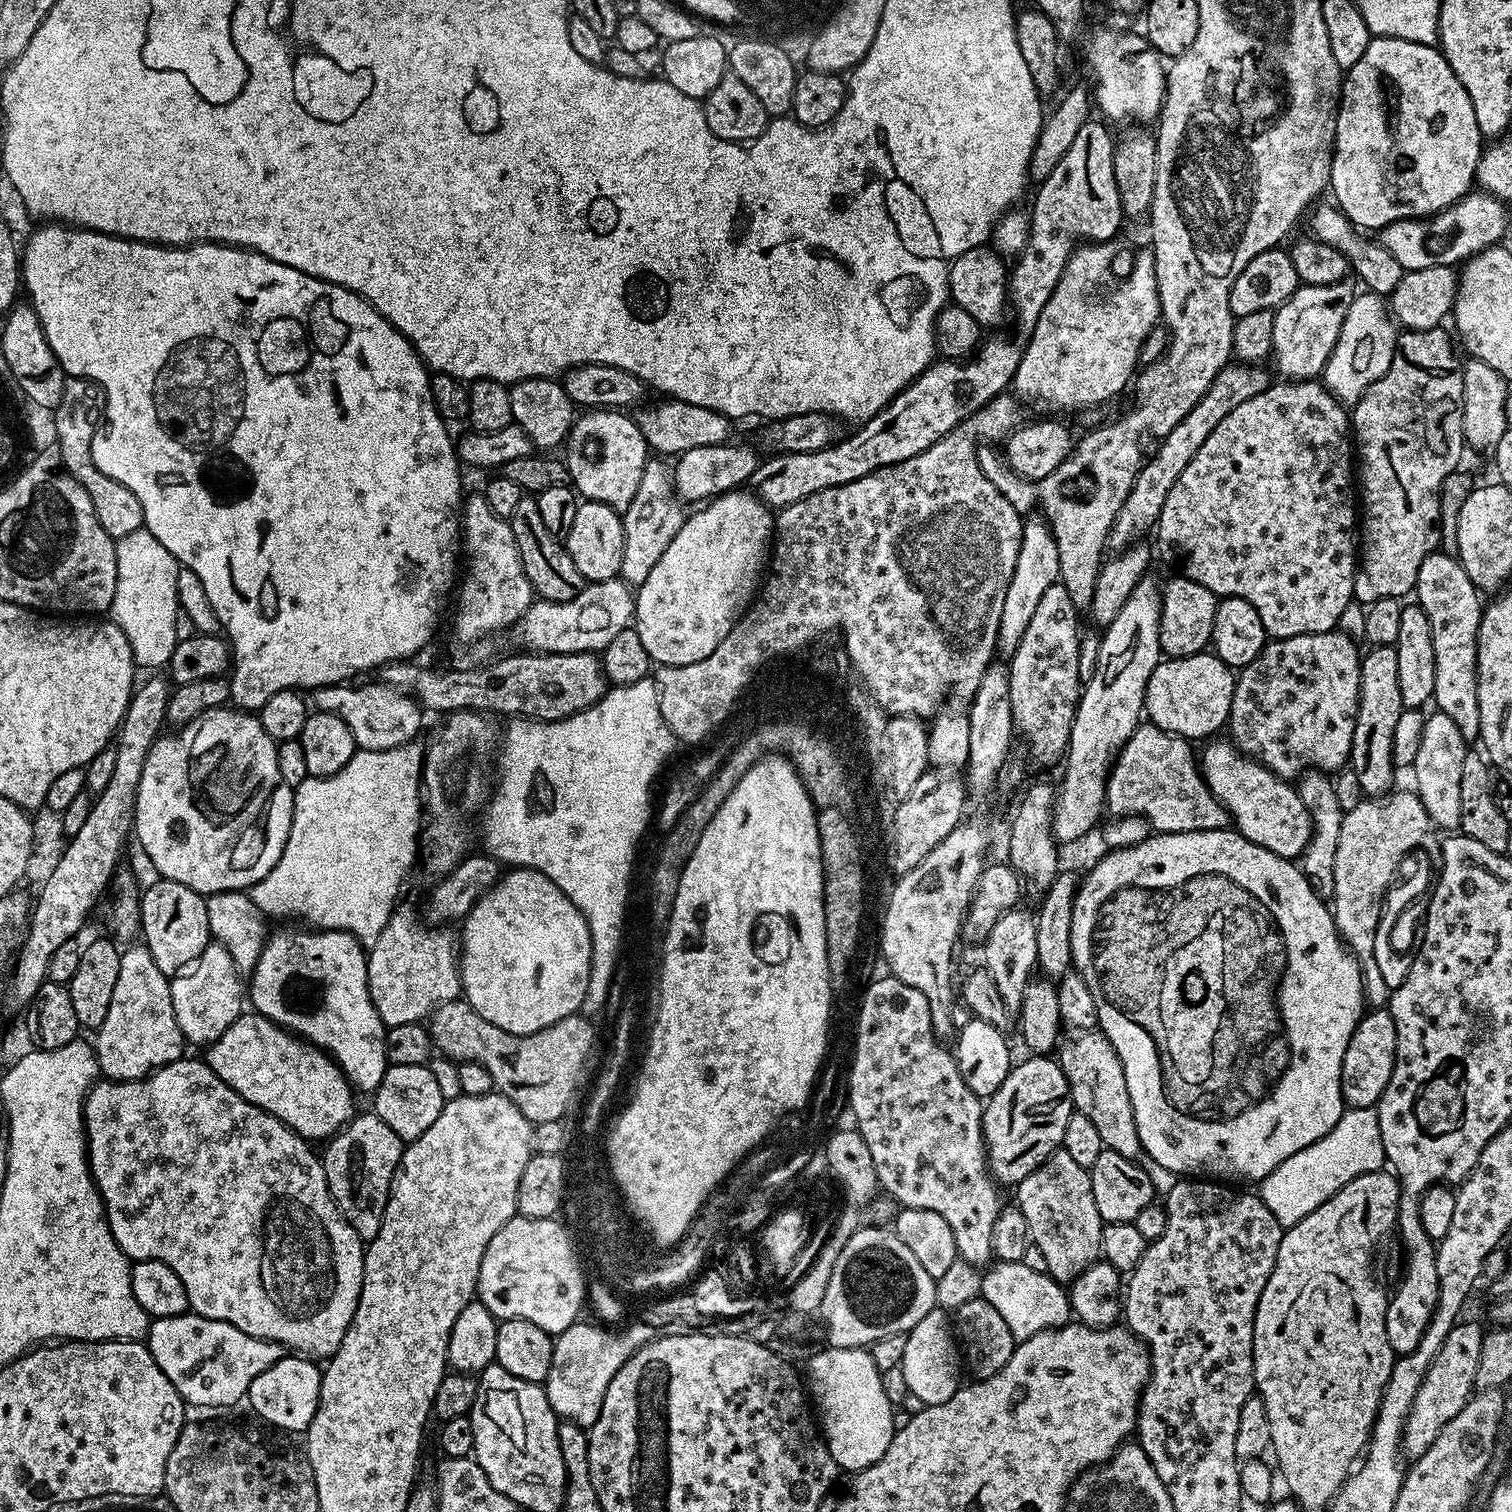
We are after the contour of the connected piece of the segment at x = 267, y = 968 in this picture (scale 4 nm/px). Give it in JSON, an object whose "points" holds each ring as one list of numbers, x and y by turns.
{"points":[[296,926,300,928,280,928,276,933,269,935,264,941,264,948,260,952,258,962,253,966,250,975,246,980,246,996,252,999,251,1007,259,1012,261,1016,272,1020,280,1028,286,1028,289,1032,306,1040,310,1044,315,1044,317,1048,327,1052,329,1056,335,1060,337,1066,344,1071,344,1077,348,1079,349,1084,357,1093,368,1092,375,1093,377,1086,382,1082,382,1074,388,1068,388,1059,386,1058,386,1042,384,1041,384,1033,386,1025,382,1022,382,1018,378,1018,378,1010,374,1010,374,1002,370,998,370,990,368,989,368,958,366,955,365,945,350,932,339,932,338,930,313,930,308,926]]}

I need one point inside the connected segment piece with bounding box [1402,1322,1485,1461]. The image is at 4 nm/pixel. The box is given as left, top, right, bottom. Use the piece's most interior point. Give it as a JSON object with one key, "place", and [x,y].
{"place":[1449,1382]}

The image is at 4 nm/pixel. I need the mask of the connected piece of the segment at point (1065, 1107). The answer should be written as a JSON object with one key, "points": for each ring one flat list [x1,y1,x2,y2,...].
{"points":[[1029,1055,1027,1059,1021,1064,1019,1061,1013,1067,1002,1082,1002,1086,998,1086,996,1093,987,1097,984,1104,982,1130,984,1131,984,1151,988,1157,988,1171,1001,1185,1020,1184,1022,1178,1026,1178,1026,1174,1042,1166,1042,1162,1046,1162,1046,1158,1050,1158,1063,1145,1066,1122,1070,1122,1074,1111,1072,1098,1068,1095,1068,1079,1064,1071,1060,1069,1059,1059,1051,1055]]}

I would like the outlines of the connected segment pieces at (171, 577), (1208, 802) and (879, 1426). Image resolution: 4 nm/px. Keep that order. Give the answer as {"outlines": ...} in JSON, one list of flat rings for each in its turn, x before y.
{"outlines":[[[148,528,134,530,126,538,116,541,116,589,110,609,112,623,118,625,130,642,132,659,141,669,160,670,174,654,178,639,178,574,182,565,150,534]],[[1141,723,1117,754,1108,773,1104,795,1107,811,1116,818,1140,816,1160,834,1227,829,1228,811,1208,788,1197,753,1192,753,1192,748,1183,737,1163,731,1154,723]],[[824,1346,821,1352,809,1355,806,1368,806,1388,837,1469,845,1468,845,1473,855,1474,878,1462,886,1454,897,1426,894,1405,886,1398,884,1378,878,1366,874,1366,871,1351]]]}

